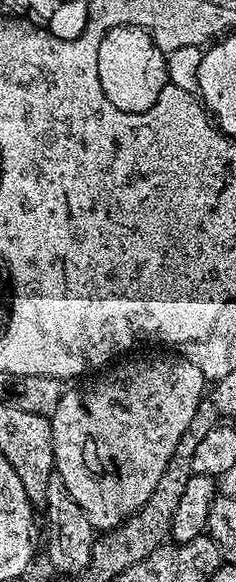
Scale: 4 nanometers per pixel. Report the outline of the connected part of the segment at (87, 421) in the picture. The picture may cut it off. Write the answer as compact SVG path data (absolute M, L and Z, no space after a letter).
M184 354L153 355L150 359L128 359L114 362L108 369L73 385L78 385L78 387L70 386L65 389L49 419L53 434L53 462L56 474L61 476L67 493L71 493L71 497L75 499L75 505L79 505L79 509L87 515L87 521L101 533L111 530L112 527L120 527L122 523L127 522L148 501L151 493L155 493L155 485L159 485L159 477L163 477L163 473L171 461L171 453L175 453L175 445L179 445L179 437L183 437L183 429L187 429L187 425L191 425L191 417L195 417L195 409L199 409L199 405L203 402L204 395L201 394L204 391L206 394L207 391L207 381L203 377L203 373L199 373L199 369L195 369L195 365L191 365L191 361Z

